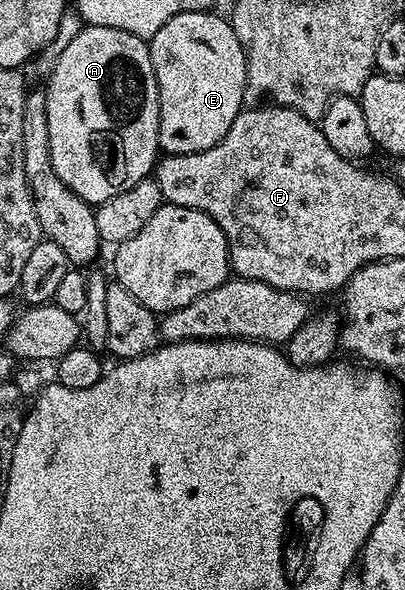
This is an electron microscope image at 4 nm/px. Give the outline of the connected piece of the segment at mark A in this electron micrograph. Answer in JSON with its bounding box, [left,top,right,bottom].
[45,26,159,205]

